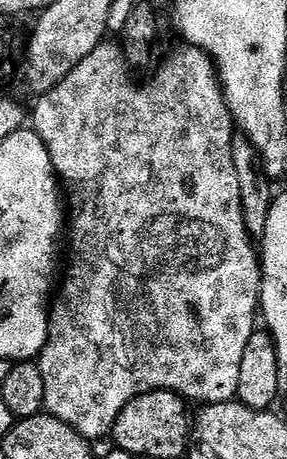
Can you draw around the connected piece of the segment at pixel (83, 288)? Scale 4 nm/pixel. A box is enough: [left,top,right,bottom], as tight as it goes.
[30,41,262,441]

